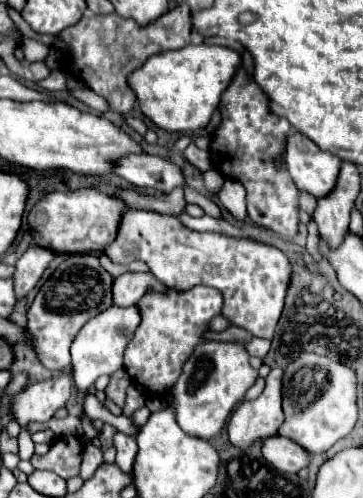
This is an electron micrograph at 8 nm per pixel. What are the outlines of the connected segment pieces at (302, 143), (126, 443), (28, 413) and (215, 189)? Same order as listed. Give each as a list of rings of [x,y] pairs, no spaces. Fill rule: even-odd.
[[[293,132],[287,140],[285,164],[299,190],[313,194],[317,200],[333,192],[341,170],[341,160],[333,154],[323,154],[309,138]]]
[[[117,432],[115,436],[115,448],[117,448],[117,460],[115,464],[125,472],[125,474],[133,474],[133,462],[137,456],[137,442],[135,438],[129,438],[121,432]]]
[[[71,374],[69,378],[55,378],[55,380],[45,380],[45,382],[37,382],[37,384],[29,384],[21,394],[17,394],[13,398],[13,404],[11,404],[11,416],[13,420],[21,426],[21,428],[27,428],[31,422],[47,422],[55,410],[59,410],[61,406],[65,406],[69,394],[71,394],[71,388],[69,388],[69,380],[71,380]]]
[[[211,168],[211,170],[207,170],[207,172],[203,172],[202,175],[205,187],[213,194],[219,194],[219,190],[221,190],[221,186],[223,186],[225,178],[223,178],[217,170],[213,170],[213,168]]]

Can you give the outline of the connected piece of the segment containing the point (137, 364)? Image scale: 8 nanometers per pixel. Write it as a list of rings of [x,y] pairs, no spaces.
[[[195,286],[195,290],[183,294],[175,290],[169,290],[167,294],[147,292],[137,306],[143,314],[143,322],[135,332],[131,346],[125,350],[125,370],[143,390],[167,392],[175,384],[175,378],[179,378],[183,362],[187,362],[195,346],[203,342],[201,334],[207,330],[207,322],[219,314],[223,296],[219,296],[215,288]]]

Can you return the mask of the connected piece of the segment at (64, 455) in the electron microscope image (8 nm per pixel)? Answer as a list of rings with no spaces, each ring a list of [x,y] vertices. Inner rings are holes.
[[[67,434],[67,436],[61,436],[59,442],[55,440],[45,456],[35,454],[31,458],[31,464],[37,470],[49,470],[67,480],[67,478],[79,474],[81,454],[83,454],[83,446],[81,446],[79,438],[73,434]]]

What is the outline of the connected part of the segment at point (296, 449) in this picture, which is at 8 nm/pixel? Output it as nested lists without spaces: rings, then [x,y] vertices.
[[[283,436],[267,438],[267,442],[263,442],[263,456],[277,470],[291,472],[291,474],[297,474],[301,468],[307,468],[311,460],[311,454],[305,448],[301,448],[297,442]]]

